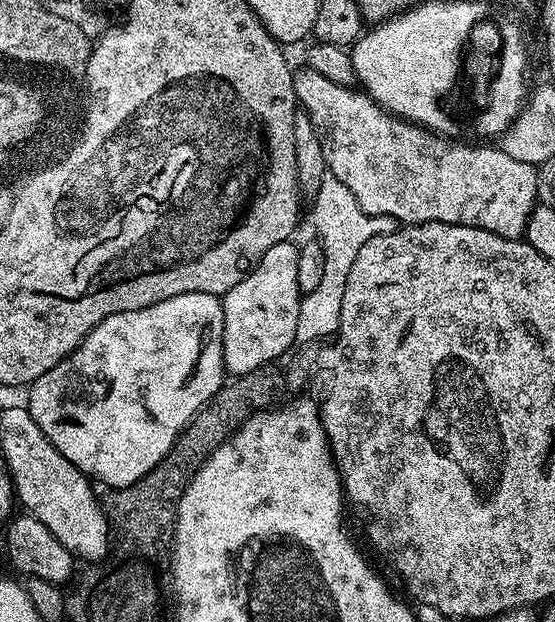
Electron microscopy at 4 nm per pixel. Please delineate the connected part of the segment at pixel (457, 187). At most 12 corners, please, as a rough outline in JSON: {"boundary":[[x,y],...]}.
{"boundary":[[302,66],[328,174],[368,215],[521,239],[537,167]]}

